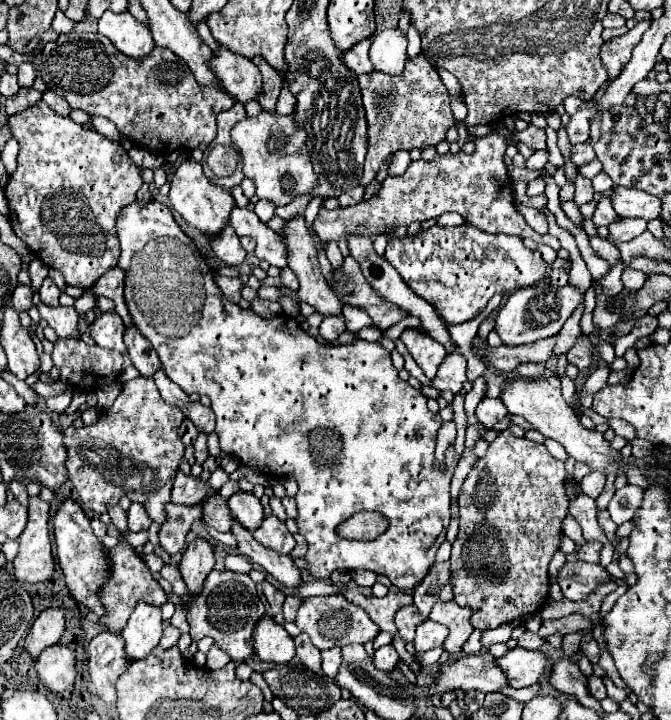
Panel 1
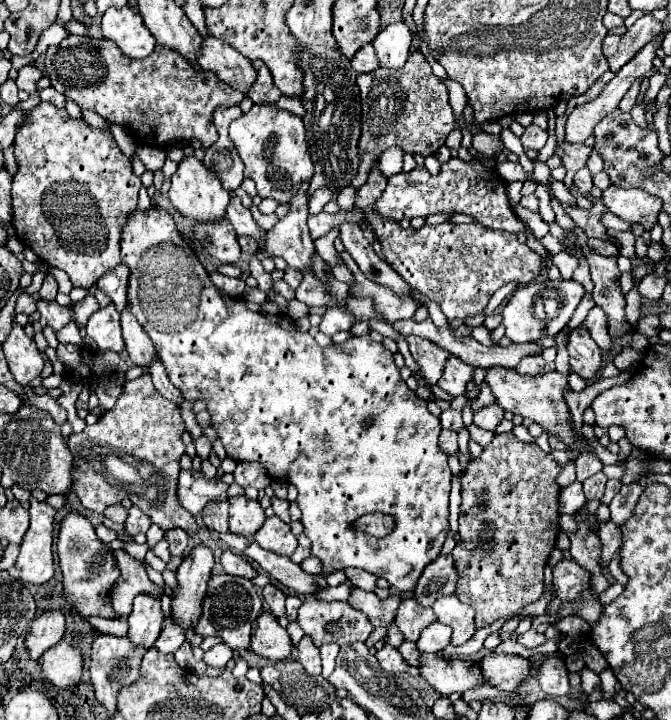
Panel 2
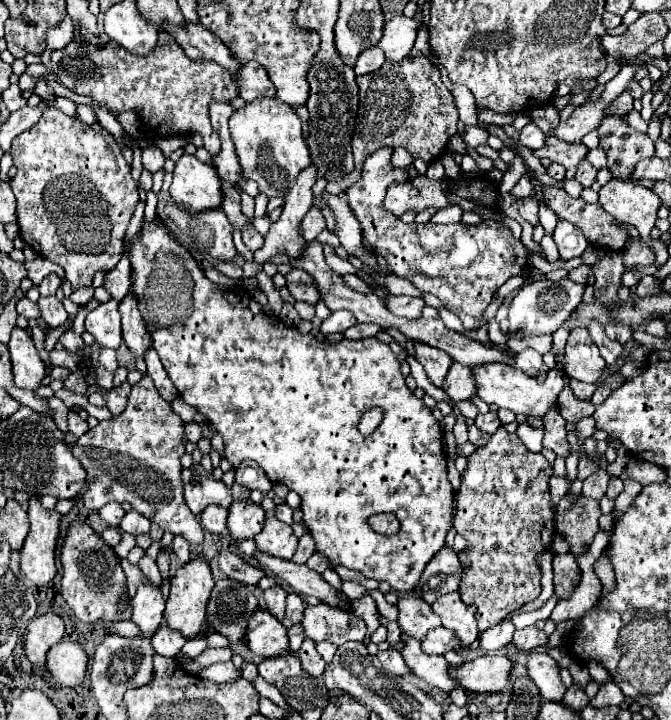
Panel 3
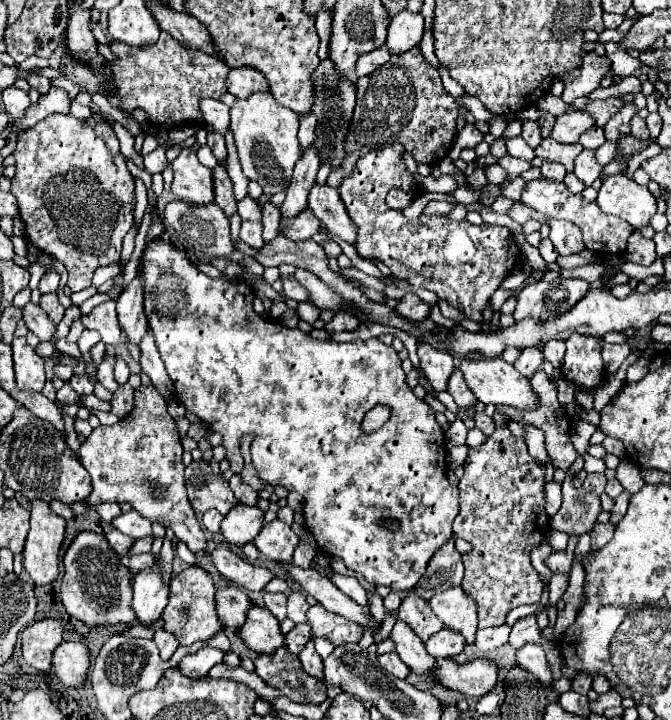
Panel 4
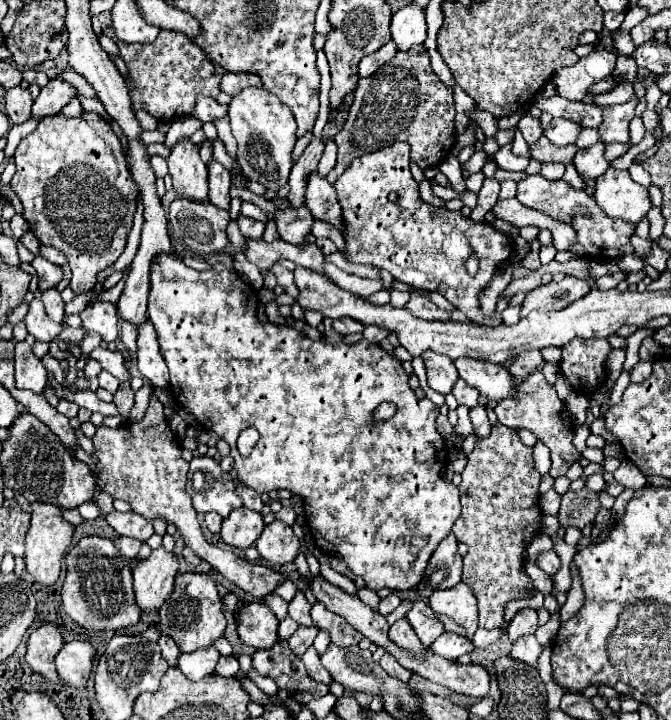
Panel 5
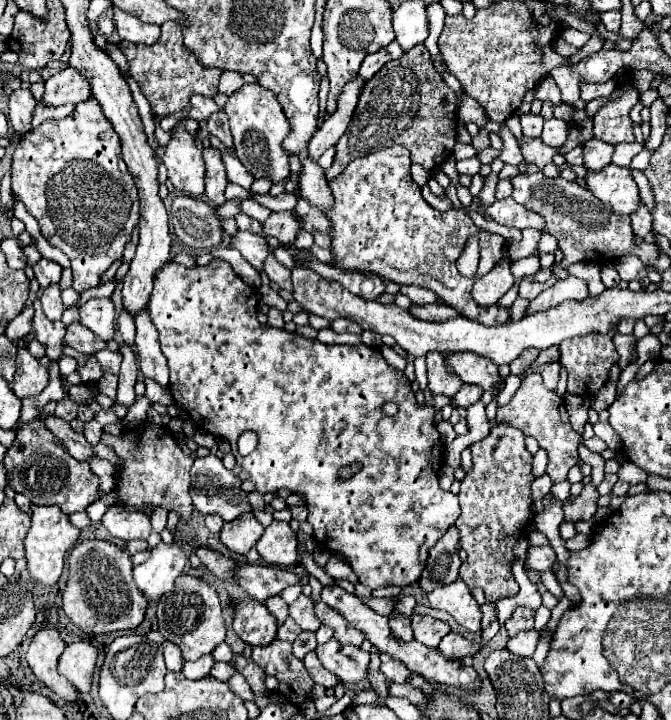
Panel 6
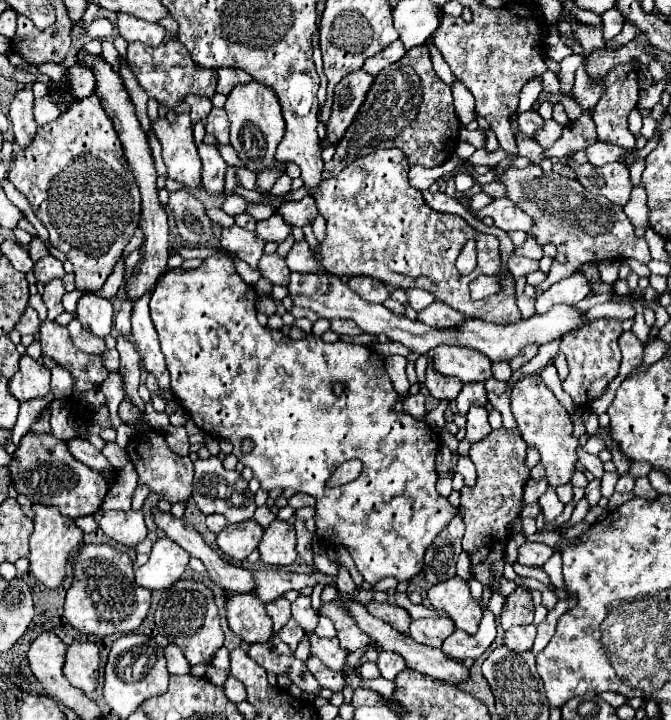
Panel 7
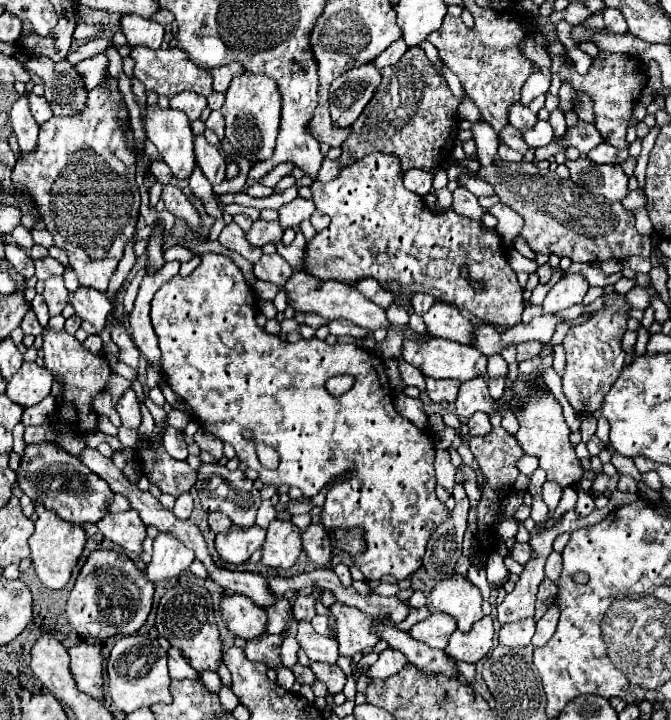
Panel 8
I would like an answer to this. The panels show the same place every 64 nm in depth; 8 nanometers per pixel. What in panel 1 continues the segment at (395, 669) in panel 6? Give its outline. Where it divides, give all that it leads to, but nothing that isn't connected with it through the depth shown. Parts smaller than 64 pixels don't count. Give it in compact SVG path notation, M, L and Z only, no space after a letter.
M382 646L374 652L374 664L376 668L384 670L384 672L392 672L396 666L398 666L398 652L394 650L394 646Z

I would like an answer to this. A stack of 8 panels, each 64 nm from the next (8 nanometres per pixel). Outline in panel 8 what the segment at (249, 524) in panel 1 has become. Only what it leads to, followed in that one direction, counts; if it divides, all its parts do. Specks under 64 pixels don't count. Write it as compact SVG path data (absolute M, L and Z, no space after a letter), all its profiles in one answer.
M236 528L224 534L218 534L214 540L214 546L218 550L220 560L228 564L244 564L264 542L266 534L262 528Z

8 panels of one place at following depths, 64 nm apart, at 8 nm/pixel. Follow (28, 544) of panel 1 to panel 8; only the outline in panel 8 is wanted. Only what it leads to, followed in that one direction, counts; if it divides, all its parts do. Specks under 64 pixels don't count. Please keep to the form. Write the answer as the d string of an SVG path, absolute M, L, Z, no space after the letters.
M38 508L36 532L30 538L30 550L32 550L32 564L36 568L36 574L46 588L62 590L68 584L72 570L84 552L86 540L88 536L82 530L82 526L68 524L66 520L60 520L60 516L56 516L54 512L48 512L46 508Z

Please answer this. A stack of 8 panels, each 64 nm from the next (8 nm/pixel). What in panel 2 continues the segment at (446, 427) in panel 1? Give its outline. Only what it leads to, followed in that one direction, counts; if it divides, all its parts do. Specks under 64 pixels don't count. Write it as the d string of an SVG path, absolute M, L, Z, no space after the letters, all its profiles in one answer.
M442 430L438 438L439 448L447 454L452 456L458 452L458 446L456 446L456 432L454 430Z

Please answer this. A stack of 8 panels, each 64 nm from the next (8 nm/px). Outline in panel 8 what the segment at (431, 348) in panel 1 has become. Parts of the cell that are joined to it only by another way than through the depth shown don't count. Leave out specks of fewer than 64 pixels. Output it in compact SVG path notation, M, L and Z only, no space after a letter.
M426 380L426 392L432 402L454 402L460 390L456 380Z

